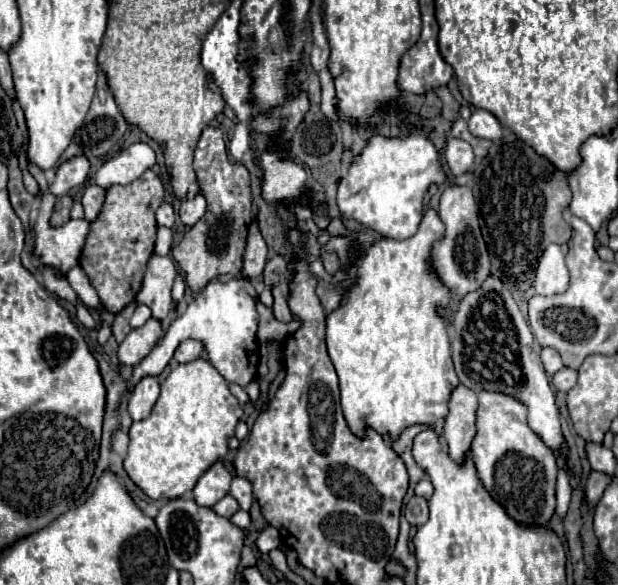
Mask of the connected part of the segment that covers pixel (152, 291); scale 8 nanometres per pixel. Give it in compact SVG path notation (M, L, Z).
M159 254L151 256L141 290L135 300L139 304L149 306L151 316L155 320L165 320L173 308L171 288L173 288L175 276L177 276L177 266L171 256L159 256Z

